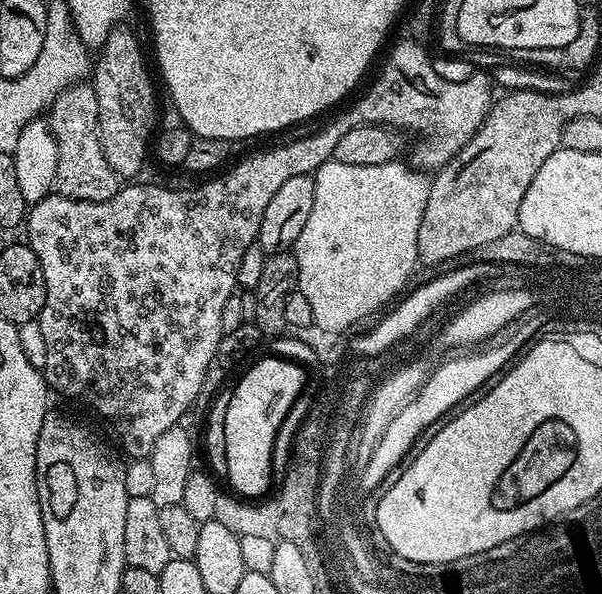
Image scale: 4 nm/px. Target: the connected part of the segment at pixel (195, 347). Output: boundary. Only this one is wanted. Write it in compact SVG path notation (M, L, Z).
M411 39L401 42L388 55L387 62L384 63L383 70L379 73L379 78L368 87L367 94L348 113L333 118L328 125L321 126L316 133L311 133L308 137L299 137L296 141L287 141L284 145L277 146L276 149L263 149L260 153L245 158L244 161L237 162L238 160L236 160L226 171L204 180L207 182L204 185L197 186L196 189L166 189L163 185L127 183L120 188L117 195L113 195L113 199L105 199L101 203L78 201L77 199L52 195L38 201L36 205L30 206L25 218L25 230L27 229L25 241L26 244L30 245L41 263L41 271L45 275L45 287L47 288L45 307L39 312L37 318L39 333L43 336L44 347L47 348L47 369L45 365L47 384L54 392L56 389L59 393L68 393L69 396L76 397L77 400L84 401L87 405L92 405L105 420L112 421L115 424L116 431L119 432L119 441L123 444L124 451L129 455L128 458L150 458L157 439L161 439L161 435L165 435L165 431L176 428L182 422L179 420L186 415L187 408L198 399L199 392L202 391L203 384L206 383L207 377L209 378L211 373L211 365L219 351L219 342L225 336L221 323L221 311L225 311L225 303L229 303L229 299L236 292L235 280L237 279L237 267L241 267L241 255L245 255L249 246L256 244L261 219L265 215L265 207L269 207L269 202L273 200L273 194L287 180L306 173L314 175L326 161L332 160L334 148L337 146L339 138L351 128L356 128L359 125L379 125L390 127L395 131L408 129L409 132L423 137L416 143L415 150L411 153L412 159L416 161L414 164L423 171L442 169L443 166L456 160L463 148L465 150L468 148L471 138L474 137L483 125L483 121L491 113L493 104L493 96L491 97L492 78L488 74L487 77L483 74L486 72L477 71L481 73L473 74L468 81L450 81L449 78L442 77L435 70L430 55L423 49L426 48L422 44Z

